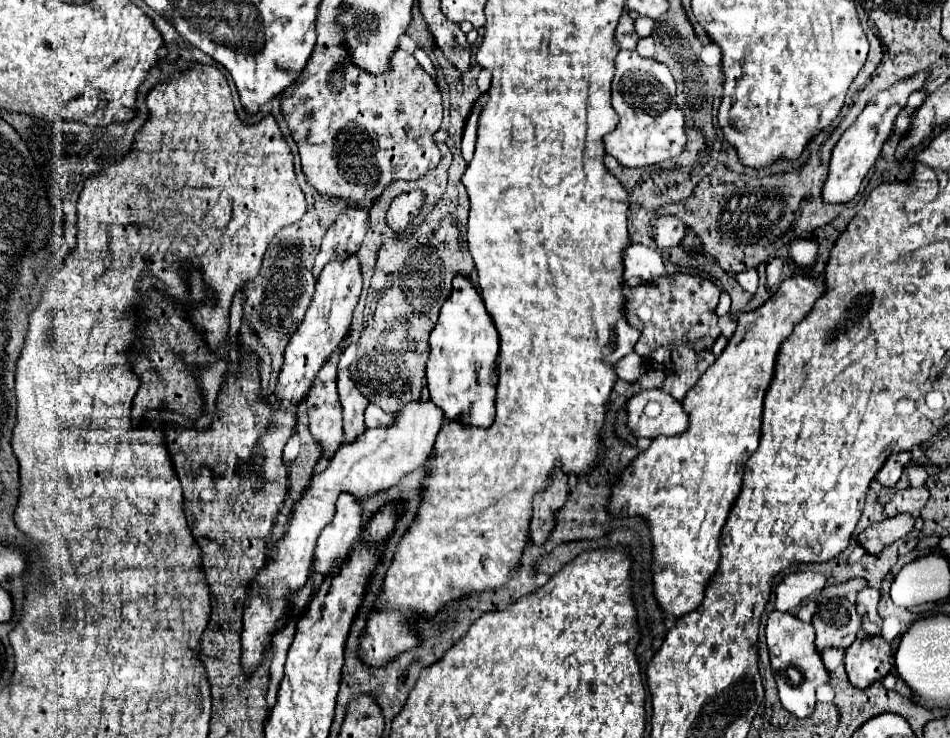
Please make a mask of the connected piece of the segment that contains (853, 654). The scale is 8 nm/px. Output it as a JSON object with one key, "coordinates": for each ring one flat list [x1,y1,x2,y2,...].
{"coordinates":[[861,635,845,649,845,665,851,685,869,687,881,681,893,663,891,645,879,635]]}

